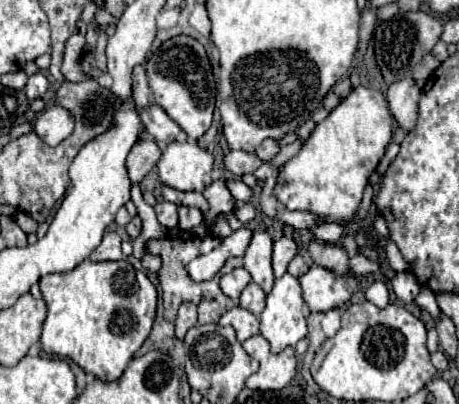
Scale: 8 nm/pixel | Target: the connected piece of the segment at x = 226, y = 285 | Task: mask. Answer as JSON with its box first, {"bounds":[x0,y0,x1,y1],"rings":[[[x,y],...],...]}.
{"bounds":[220,267,252,301],"rings":[[[238,267],[238,269],[234,269],[232,273],[222,275],[220,287],[222,287],[222,291],[224,291],[228,297],[232,297],[234,301],[238,301],[242,289],[244,289],[250,281],[252,281],[250,273],[248,273],[244,267]]]}

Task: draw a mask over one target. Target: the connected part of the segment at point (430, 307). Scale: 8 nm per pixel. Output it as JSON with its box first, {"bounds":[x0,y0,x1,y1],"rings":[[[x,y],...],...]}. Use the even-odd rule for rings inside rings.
{"bounds":[414,287,442,321],"rings":[[[422,287],[420,293],[418,293],[418,297],[414,299],[414,303],[420,305],[422,309],[426,309],[426,311],[432,315],[434,321],[440,319],[440,313],[442,313],[442,311],[440,311],[440,307],[438,307],[438,303],[436,303],[436,295],[434,295],[430,289]]]}

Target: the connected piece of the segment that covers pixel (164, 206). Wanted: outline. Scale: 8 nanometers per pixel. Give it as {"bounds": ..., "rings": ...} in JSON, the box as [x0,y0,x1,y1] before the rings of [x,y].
{"bounds":[154,201,178,229],"rings":[[[168,201],[156,203],[154,211],[156,211],[156,217],[158,217],[162,227],[174,229],[178,225],[178,213],[176,213],[176,205],[174,203],[168,203]]]}

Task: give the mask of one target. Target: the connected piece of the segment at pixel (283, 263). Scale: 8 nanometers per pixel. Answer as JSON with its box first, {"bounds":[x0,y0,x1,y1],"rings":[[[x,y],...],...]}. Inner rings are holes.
{"bounds":[272,237,298,277],"rings":[[[282,237],[278,241],[274,241],[274,257],[272,257],[272,265],[274,265],[274,277],[282,277],[286,273],[288,263],[298,255],[298,247],[296,241],[292,237]]]}

